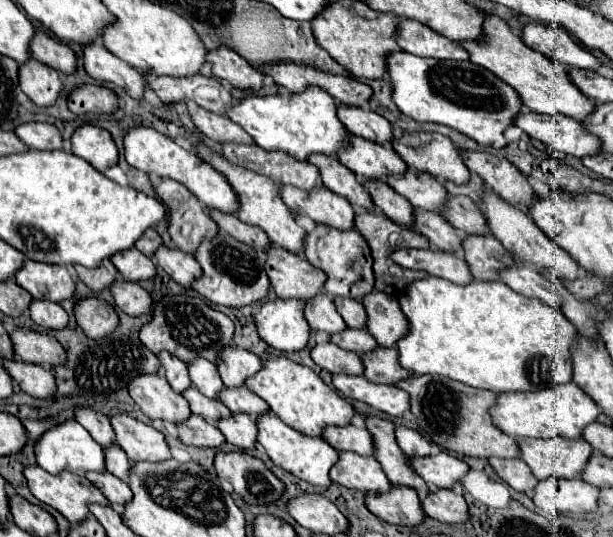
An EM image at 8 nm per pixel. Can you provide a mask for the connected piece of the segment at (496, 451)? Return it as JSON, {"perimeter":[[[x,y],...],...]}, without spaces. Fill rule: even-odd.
{"perimeter":[[[441,375],[411,377],[407,381],[397,383],[397,387],[405,389],[411,395],[411,413],[417,417],[421,433],[437,447],[463,457],[479,457],[479,459],[521,457],[521,449],[517,449],[517,441],[501,433],[501,429],[495,427],[489,415],[491,403],[495,403],[497,393],[481,391],[465,383],[445,379]]]}

